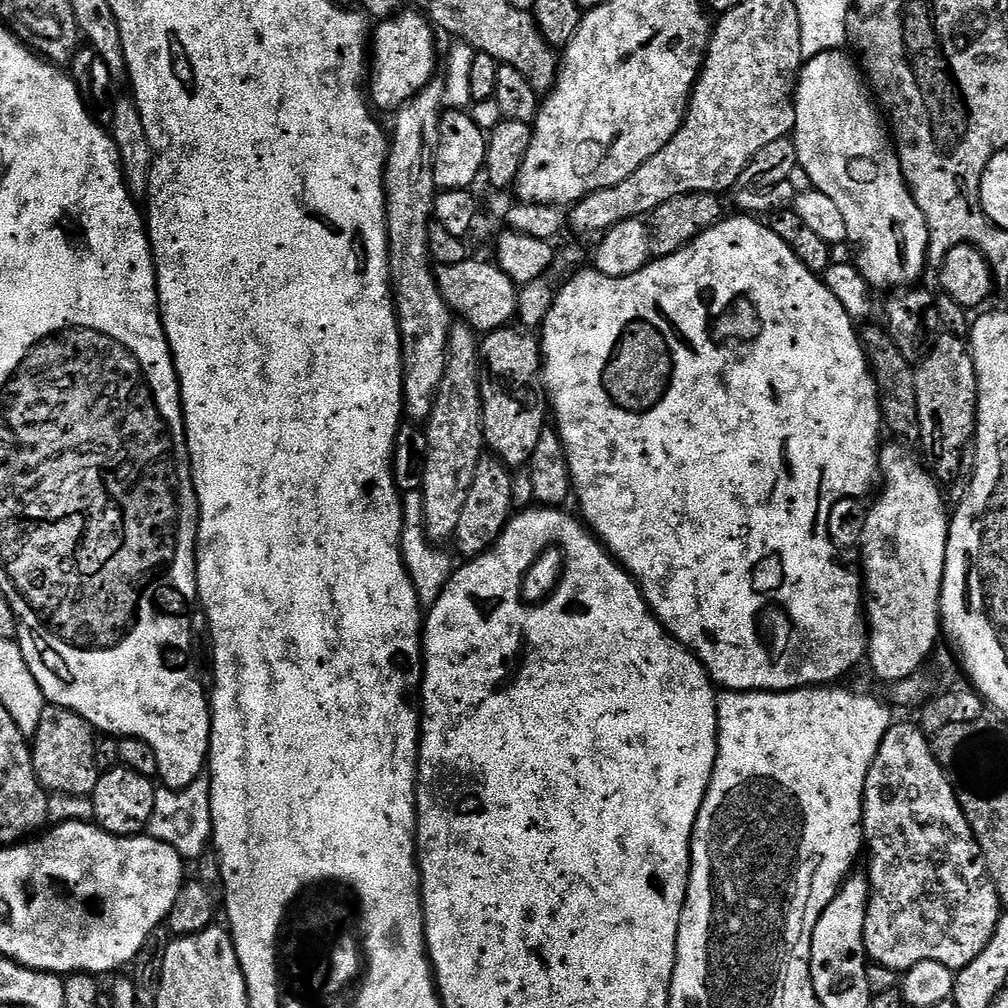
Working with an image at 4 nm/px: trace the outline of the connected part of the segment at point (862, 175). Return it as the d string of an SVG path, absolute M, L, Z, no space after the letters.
M847 51L823 52L801 67L796 82L794 141L798 164L805 168L813 189L826 194L846 218L847 243L857 248L854 265L869 289L904 290L915 285L924 272L924 263L930 259L926 218L922 218L922 210L918 210L918 202L914 202L904 180L889 129L866 87L865 77Z

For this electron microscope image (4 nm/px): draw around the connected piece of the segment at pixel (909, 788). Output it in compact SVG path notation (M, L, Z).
M896 722L882 738L880 749L868 771L864 787L864 839L866 852L872 855L868 860L868 872L866 871L871 895L868 898L868 913L864 927L864 950L868 953L869 961L886 966L901 974L918 966L918 962L942 962L942 966L953 970L970 966L970 962L974 962L974 958L978 958L978 954L982 954L982 950L986 950L990 938L994 938L994 930L1002 915L1002 905L996 893L994 882L988 877L984 855L974 838L970 822L958 802L956 792L952 788L943 766L933 754L930 742L924 737L923 727L917 726L915 728L912 724Z

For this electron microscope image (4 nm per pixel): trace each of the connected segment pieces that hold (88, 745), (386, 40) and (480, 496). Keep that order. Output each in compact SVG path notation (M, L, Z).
M45 707L39 730L30 744L32 765L41 786L52 794L91 797L102 775L102 767L96 761L96 739L98 736L92 725L76 712Z
M404 10L391 20L379 21L370 40L370 100L377 109L380 107L389 114L399 112L407 100L414 98L437 75L437 33L427 15L416 12Z
M491 452L484 453L478 462L471 488L467 492L466 505L462 508L458 530L455 534L456 543L463 559L476 559L487 552L499 540L505 526L511 520L512 474L507 465L501 463Z

